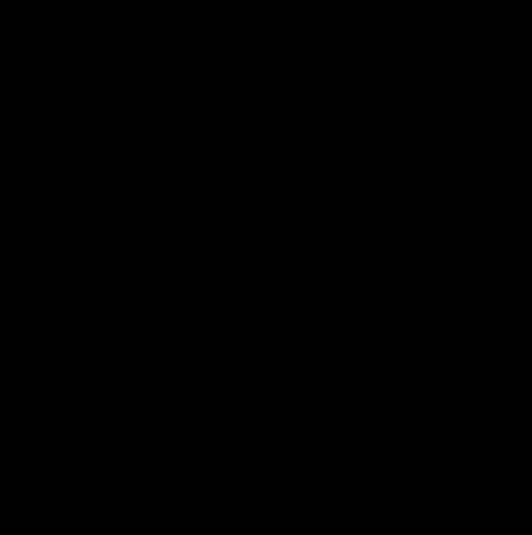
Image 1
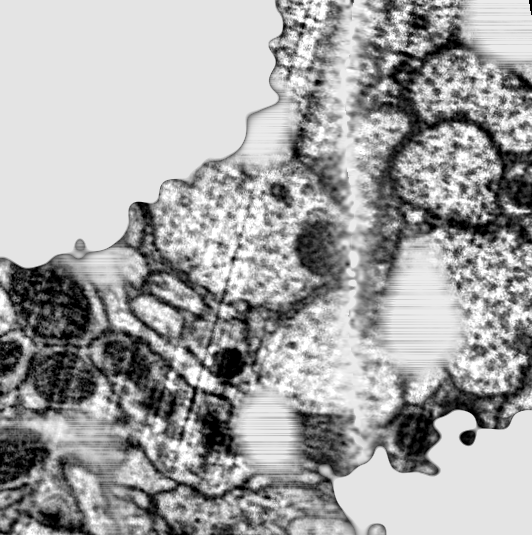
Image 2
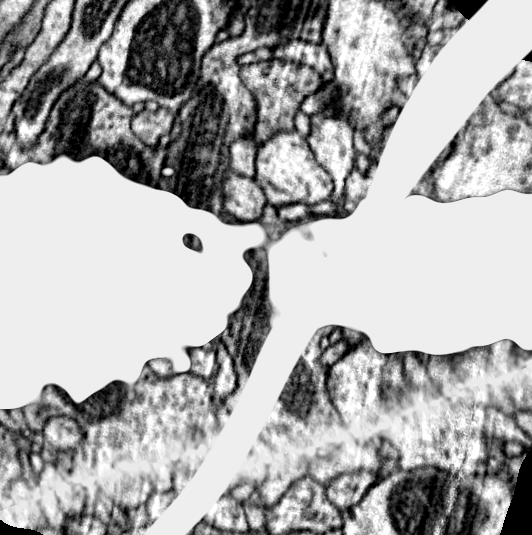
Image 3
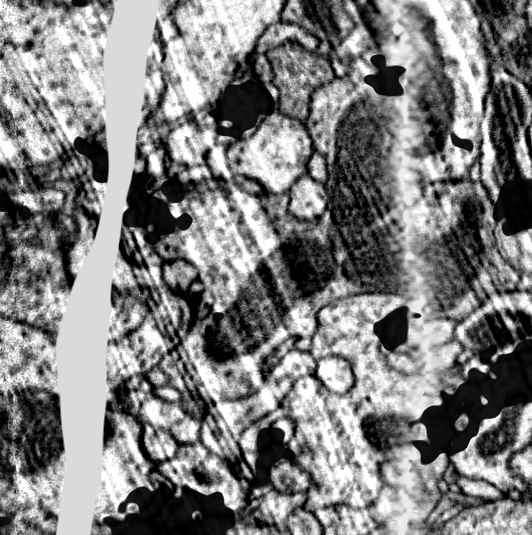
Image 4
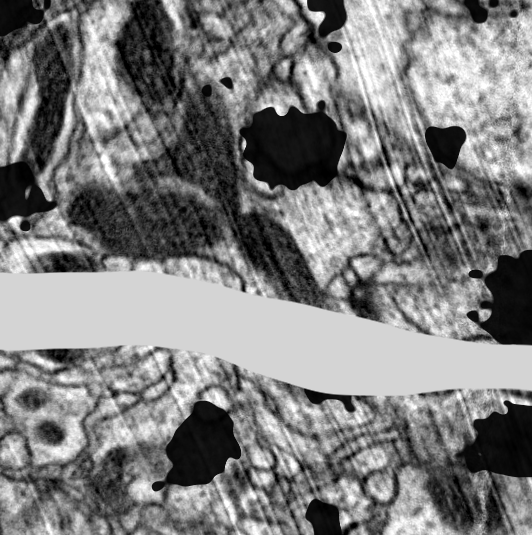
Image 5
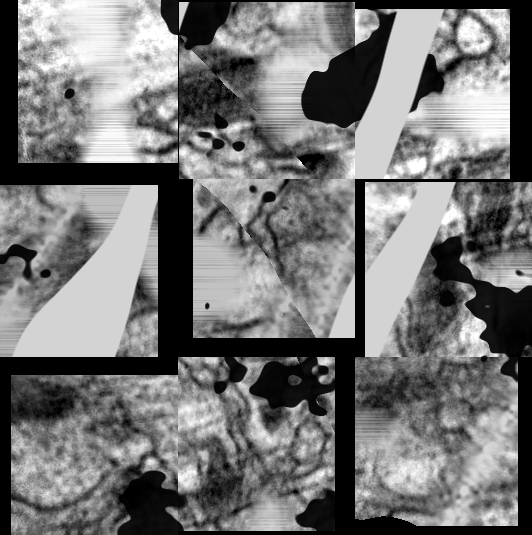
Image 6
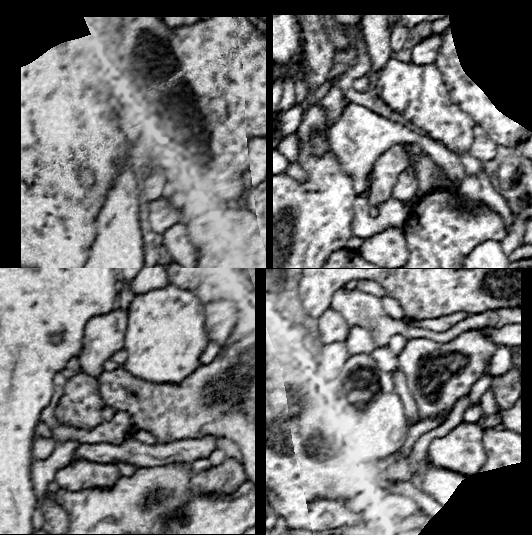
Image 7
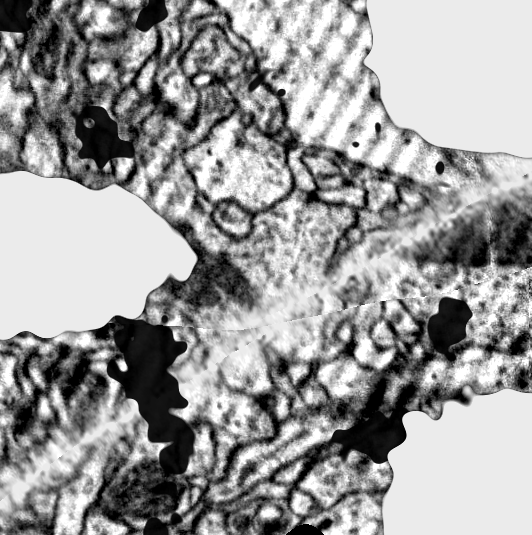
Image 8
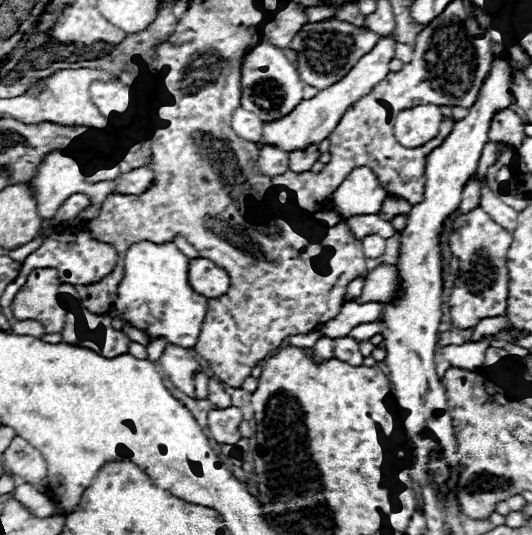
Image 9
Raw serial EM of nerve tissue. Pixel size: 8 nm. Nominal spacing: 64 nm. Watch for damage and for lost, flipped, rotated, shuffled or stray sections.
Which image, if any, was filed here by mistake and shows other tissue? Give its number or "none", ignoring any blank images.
2

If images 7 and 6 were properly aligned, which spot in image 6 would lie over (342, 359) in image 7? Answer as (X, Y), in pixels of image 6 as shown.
(237, 132)

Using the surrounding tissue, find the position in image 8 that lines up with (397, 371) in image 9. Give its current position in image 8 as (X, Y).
(429, 359)

